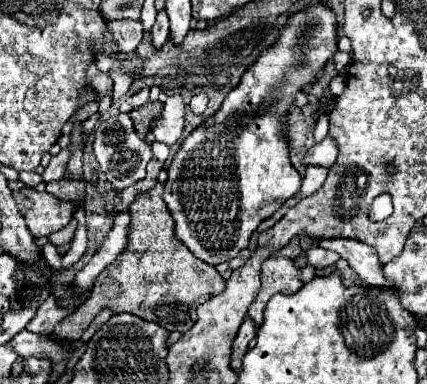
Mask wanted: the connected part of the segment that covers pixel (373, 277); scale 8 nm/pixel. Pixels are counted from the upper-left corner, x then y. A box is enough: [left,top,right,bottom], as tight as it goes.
[319,238,395,288]

